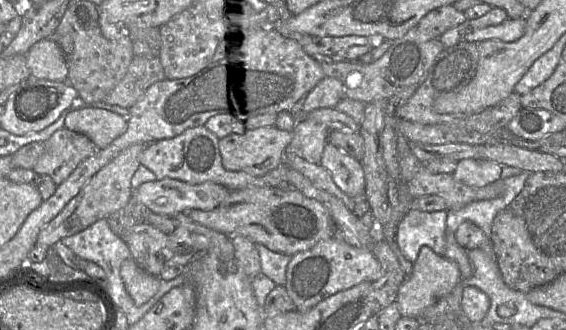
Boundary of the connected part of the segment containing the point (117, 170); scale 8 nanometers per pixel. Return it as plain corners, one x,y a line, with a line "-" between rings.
139,143
127,147
101,168
58,215
41,228
36,244
52,247
61,239
75,235
97,220
106,219
110,214
124,208
133,195
131,179
140,165
139,155
146,145

